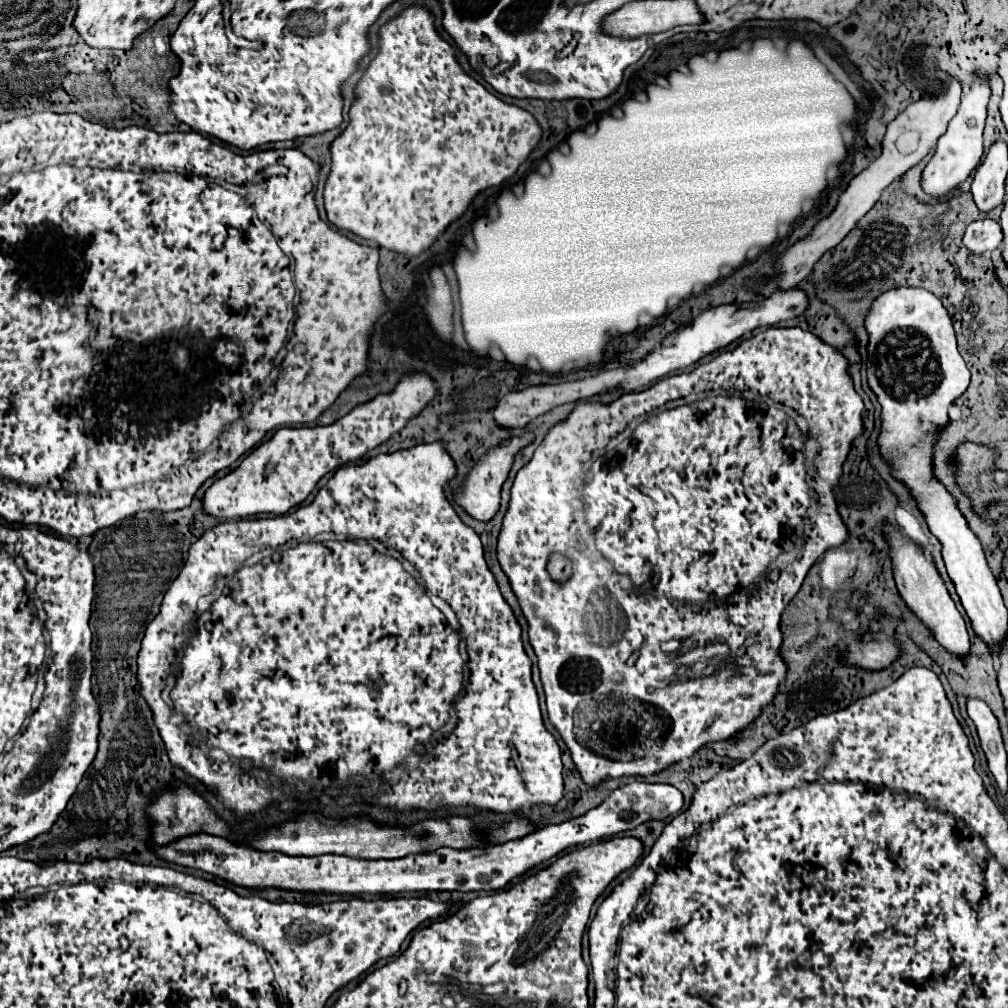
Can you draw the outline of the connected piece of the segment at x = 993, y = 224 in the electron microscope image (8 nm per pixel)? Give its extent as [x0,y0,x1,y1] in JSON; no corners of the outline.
[964,218,1004,254]

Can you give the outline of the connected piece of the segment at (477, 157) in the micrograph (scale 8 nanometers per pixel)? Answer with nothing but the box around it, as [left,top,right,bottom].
[324,8,542,258]

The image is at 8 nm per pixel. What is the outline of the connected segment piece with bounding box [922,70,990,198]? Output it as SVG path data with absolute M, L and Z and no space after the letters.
M974 70L974 74L976 74L976 80L970 84L966 94L962 96L962 106L960 106L958 114L950 120L948 130L938 138L936 152L922 172L922 188L934 198L946 196L948 192L956 190L956 186L960 182L964 182L976 170L976 166L980 164L980 160L984 156L982 130L984 130L984 120L988 114L990 86L988 86L988 74L984 74L980 70Z

